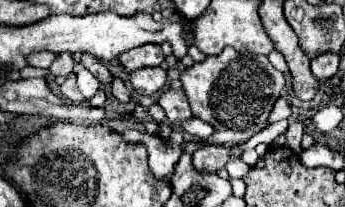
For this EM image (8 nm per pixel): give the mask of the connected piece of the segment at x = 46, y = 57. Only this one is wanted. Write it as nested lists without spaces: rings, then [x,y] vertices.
[[[40,51],[40,53],[32,53],[32,55],[28,55],[28,65],[48,69],[48,67],[52,65],[54,59],[56,59],[54,53],[44,53],[44,51]]]

